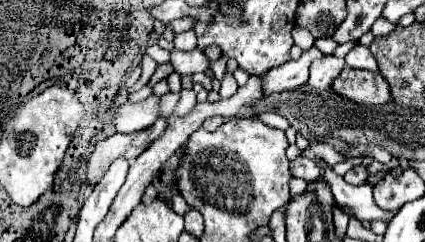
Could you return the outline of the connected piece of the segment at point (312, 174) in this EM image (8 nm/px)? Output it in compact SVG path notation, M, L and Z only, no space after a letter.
M295 158L295 160L291 160L291 174L297 178L303 178L307 182L313 182L321 176L321 170L309 158Z

